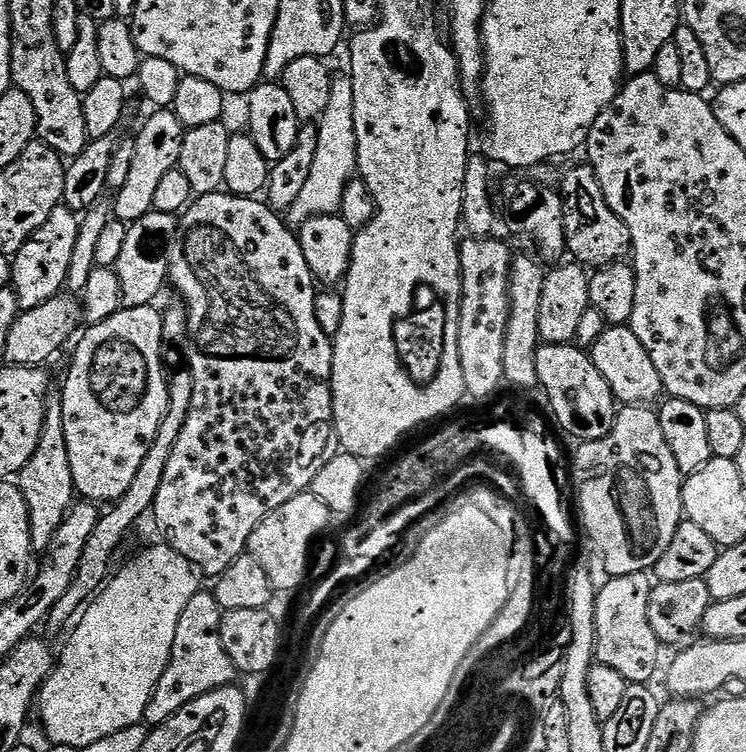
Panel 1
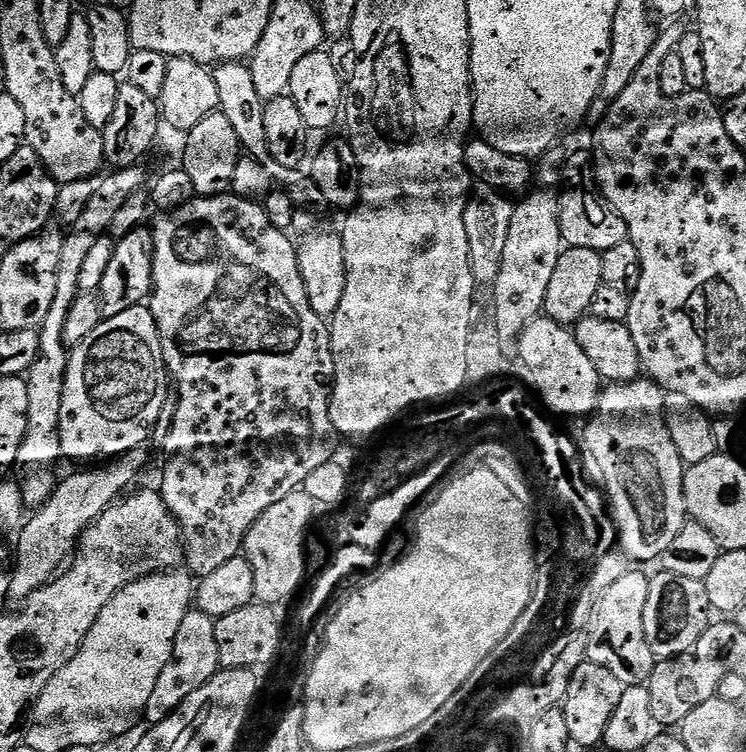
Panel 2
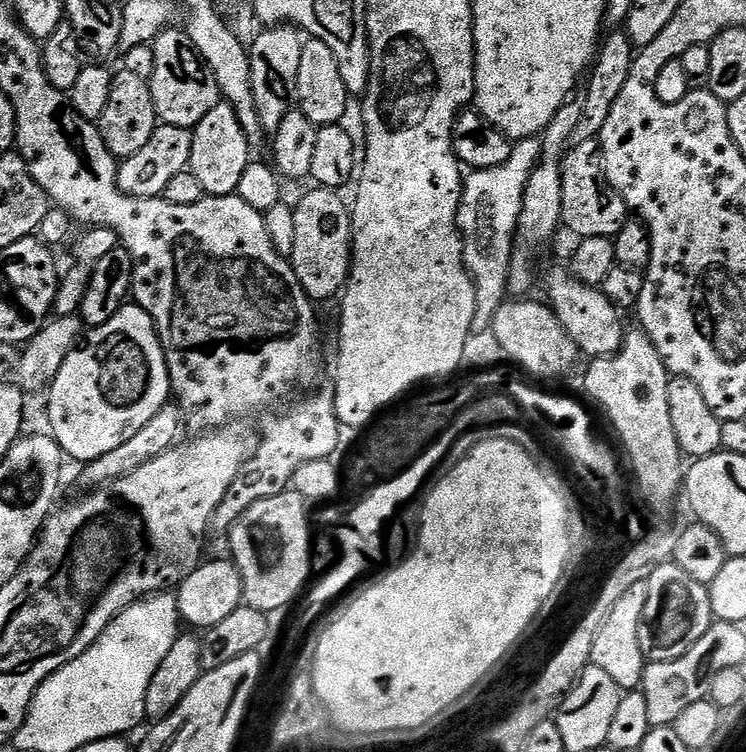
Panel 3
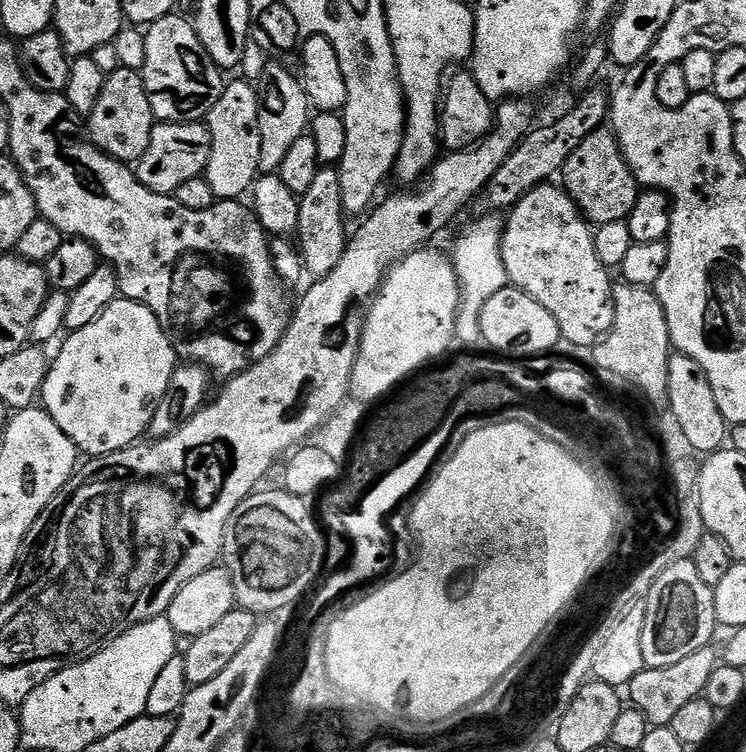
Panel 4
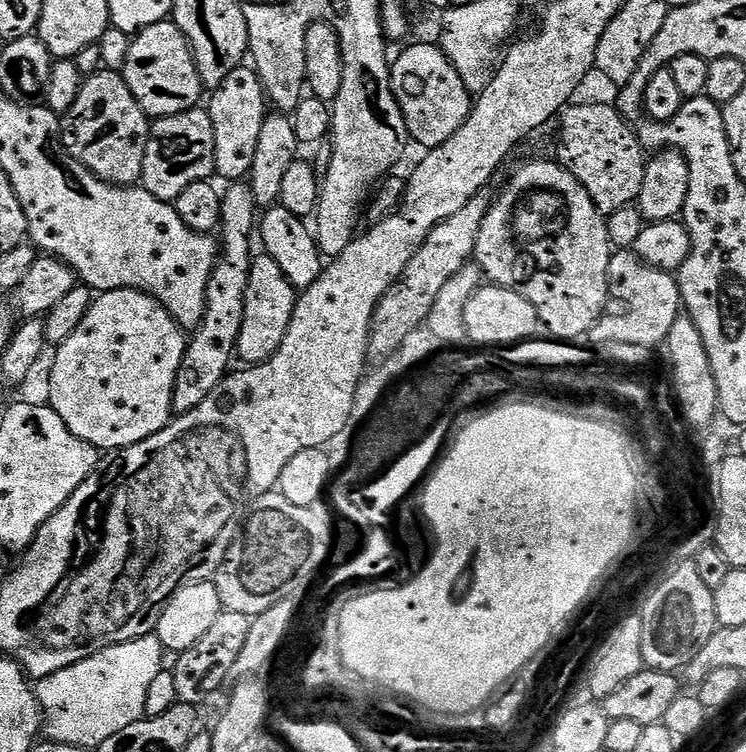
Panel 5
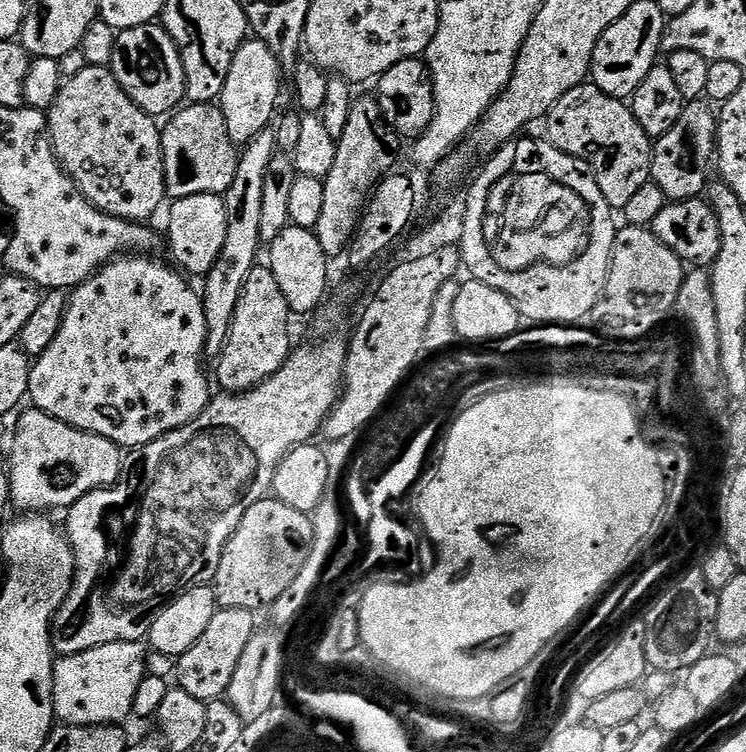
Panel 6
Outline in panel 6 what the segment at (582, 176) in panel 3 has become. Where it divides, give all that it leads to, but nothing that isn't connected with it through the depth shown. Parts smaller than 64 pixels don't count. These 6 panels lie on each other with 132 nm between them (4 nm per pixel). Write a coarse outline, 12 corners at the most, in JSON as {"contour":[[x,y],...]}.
{"contour":[[585,82],[548,111],[548,143],[591,166],[612,209],[651,181],[653,137]]}

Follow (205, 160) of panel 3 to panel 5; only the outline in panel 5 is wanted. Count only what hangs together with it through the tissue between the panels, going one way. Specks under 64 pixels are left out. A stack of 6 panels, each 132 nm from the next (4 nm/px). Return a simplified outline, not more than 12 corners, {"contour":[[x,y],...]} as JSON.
{"contour":[[241,66],[206,104],[215,175],[251,173],[266,115],[264,83]]}

